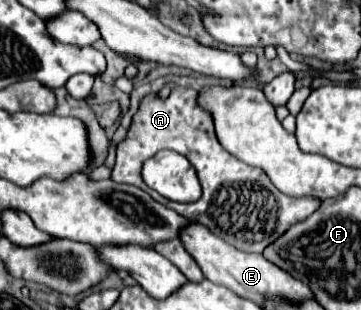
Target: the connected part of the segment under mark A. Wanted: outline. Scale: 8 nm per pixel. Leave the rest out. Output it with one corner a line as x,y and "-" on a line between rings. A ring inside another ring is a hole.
174,83
168,87
168,99
142,99
126,139
118,143
116,165
112,169
112,179
116,183
128,183
140,187
146,193
152,193
152,189
146,187
146,183
140,179
142,161
160,149
172,149
186,155
202,183
202,197
194,203
172,203
170,209
178,211
190,221
202,223
214,235
246,253
262,253
262,249
274,243
290,225
306,219
320,207
320,199
290,199
290,195
282,195
262,169
250,167
232,157
218,143
210,113
196,105
198,93

